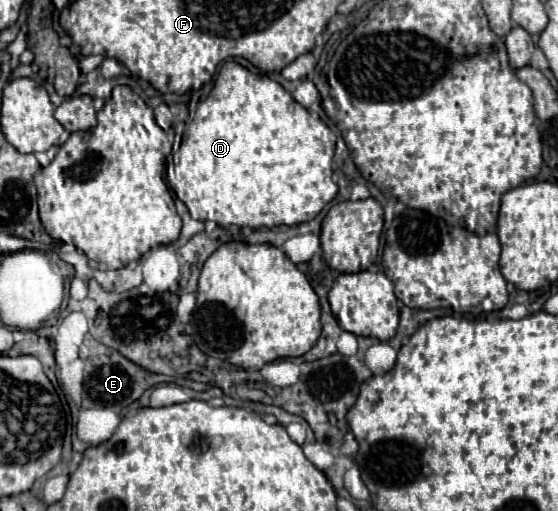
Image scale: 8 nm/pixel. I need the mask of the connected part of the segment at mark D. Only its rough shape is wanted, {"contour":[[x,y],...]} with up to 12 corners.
{"contour":[[226,61],[166,182],[220,227],[312,221],[335,133]]}

